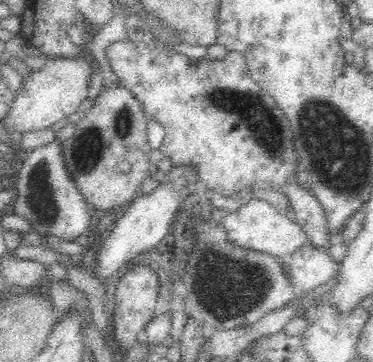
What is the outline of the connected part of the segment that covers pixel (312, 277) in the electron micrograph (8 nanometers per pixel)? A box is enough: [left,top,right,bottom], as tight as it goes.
[288,243,336,291]

